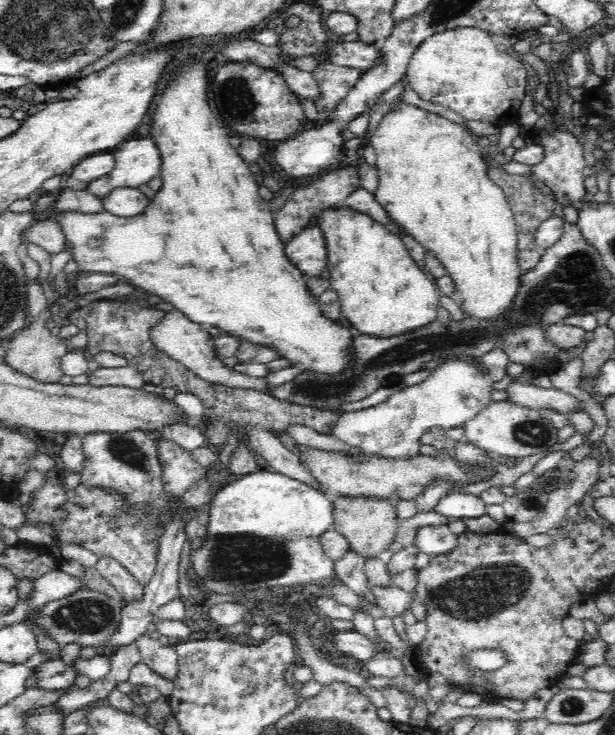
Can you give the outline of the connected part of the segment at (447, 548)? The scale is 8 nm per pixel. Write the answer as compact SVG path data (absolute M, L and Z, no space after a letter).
M448 526L422 528L415 538L420 551L430 557L446 556L458 548L458 537Z

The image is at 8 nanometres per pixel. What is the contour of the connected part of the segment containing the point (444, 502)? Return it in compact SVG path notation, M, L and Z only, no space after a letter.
M459 492L444 495L436 504L438 512L456 518L482 516L486 514L486 507L486 503L479 496Z

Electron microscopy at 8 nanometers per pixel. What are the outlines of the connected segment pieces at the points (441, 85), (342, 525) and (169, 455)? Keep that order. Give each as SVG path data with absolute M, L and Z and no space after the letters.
M457 28L430 36L410 60L406 78L420 100L446 108L467 122L502 127L513 122L528 90L529 66L508 51L498 51L492 37L478 28Z
M335 499L333 529L347 540L352 554L365 561L374 560L394 544L399 528L395 513L395 504L387 500Z
M161 439L158 442L162 464L165 465L165 480L168 489L174 496L183 493L192 482L204 476L204 469L193 460L190 460L189 452L178 447L171 441Z

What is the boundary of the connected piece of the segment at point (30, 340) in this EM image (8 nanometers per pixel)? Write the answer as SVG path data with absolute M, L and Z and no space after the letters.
M48 310L42 312L32 324L26 325L23 329L16 331L10 336L8 349L4 356L6 366L10 366L10 368L13 368L16 372L29 376L42 384L58 383L59 378L63 375L61 369L62 358L64 358L66 353L71 349L67 340L59 336L54 336L54 334L51 334L50 330L46 328L46 320L48 320L49 317L50 313Z

